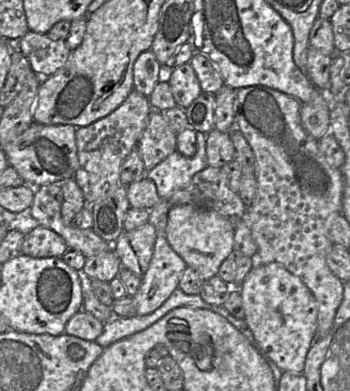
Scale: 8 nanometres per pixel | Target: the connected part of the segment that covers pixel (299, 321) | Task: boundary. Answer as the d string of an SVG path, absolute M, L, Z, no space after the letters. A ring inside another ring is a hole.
M277 263L255 264L239 286L244 320L259 349L282 372L303 373L307 352L316 341L318 305L311 291Z

